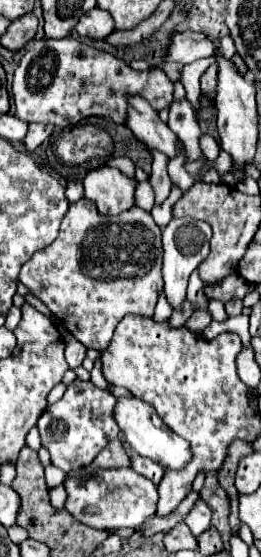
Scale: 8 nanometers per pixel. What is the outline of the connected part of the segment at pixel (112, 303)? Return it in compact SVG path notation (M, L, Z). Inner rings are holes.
M79 199L77 203L69 205L61 221L59 235L53 245L37 251L19 273L19 281L31 289L31 293L41 299L51 313L59 319L59 323L85 347L105 351L109 339L117 323L125 315L141 315L153 317L159 291L163 289L161 283L161 227L153 221L149 211L139 207L131 207L117 217L99 215L95 203L87 199Z

